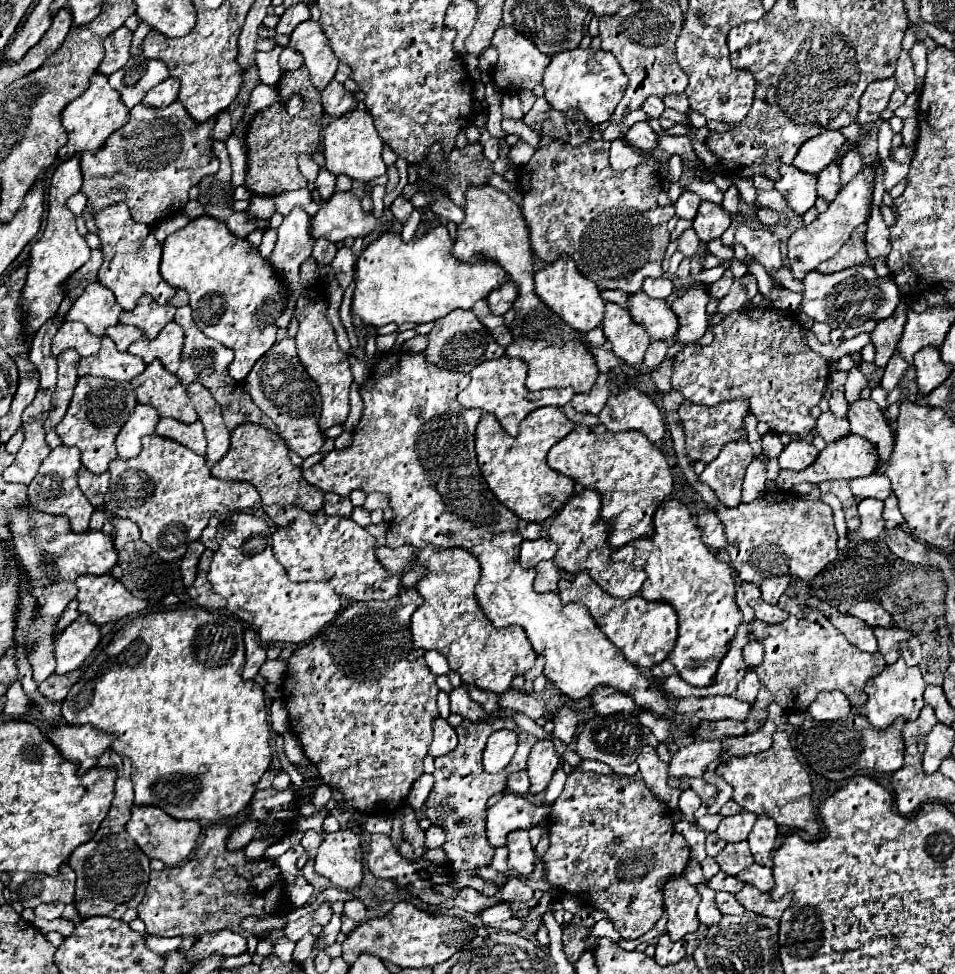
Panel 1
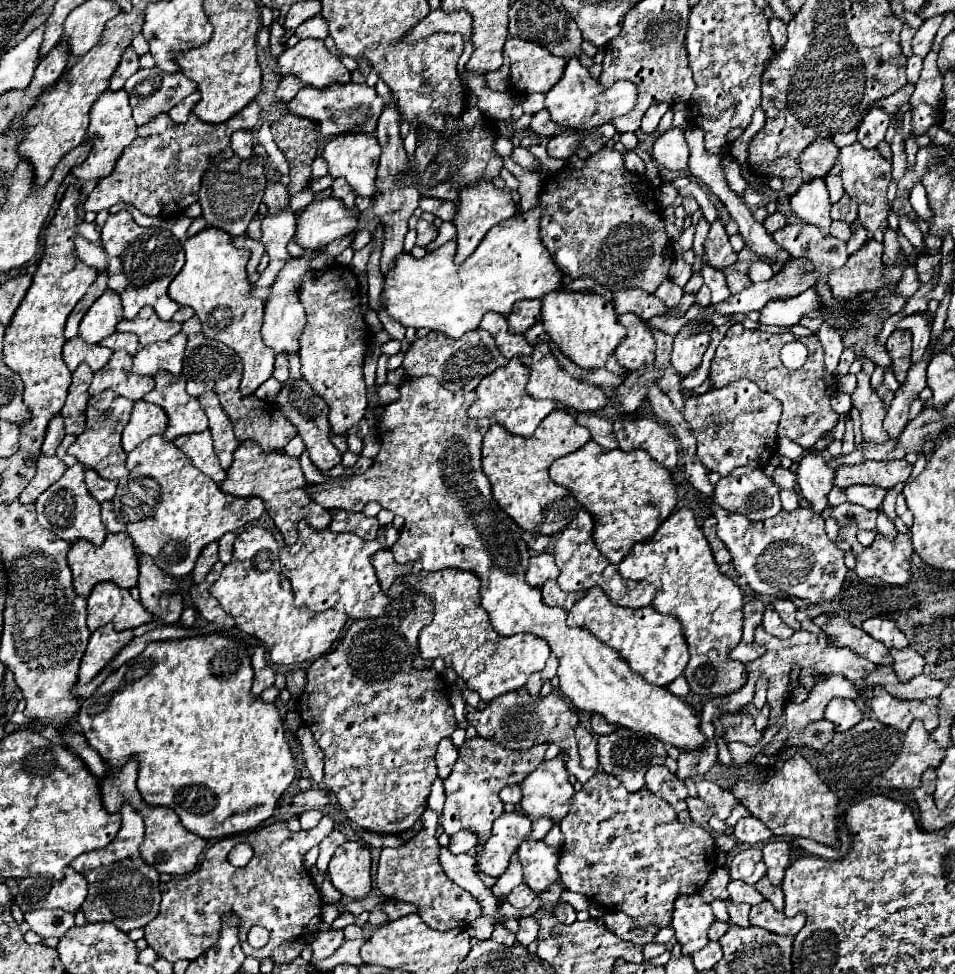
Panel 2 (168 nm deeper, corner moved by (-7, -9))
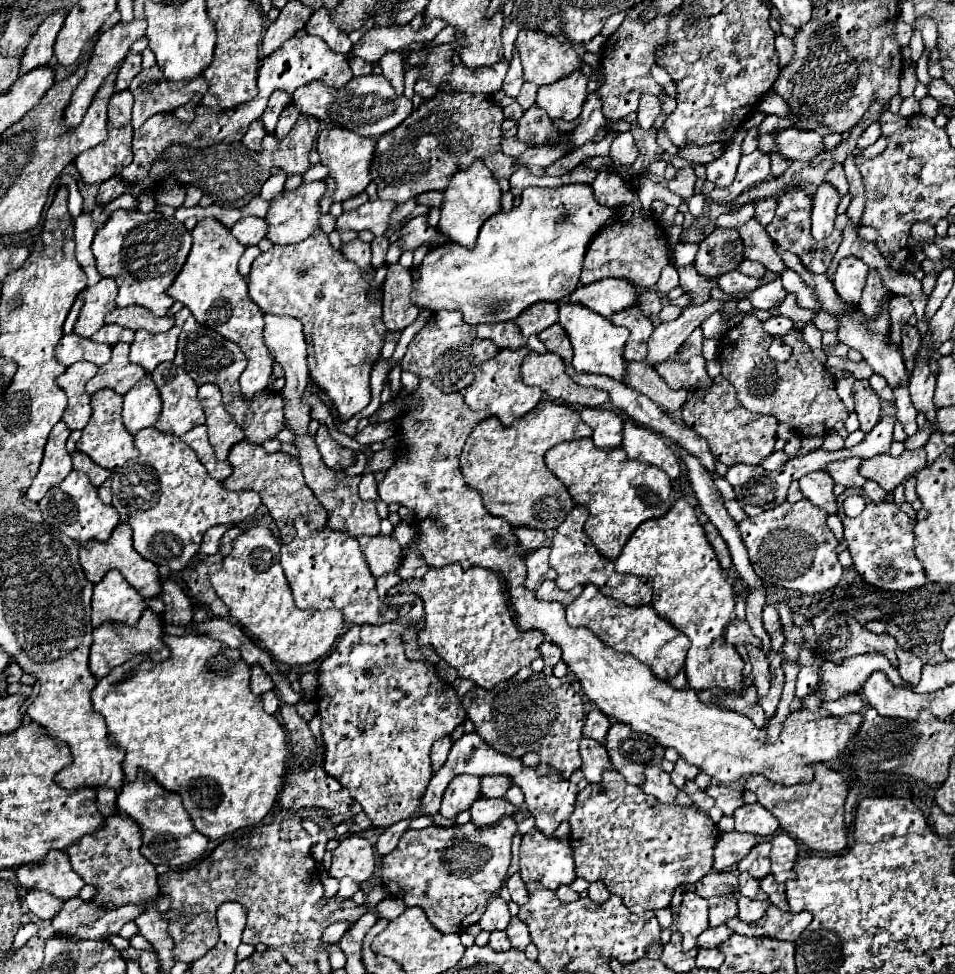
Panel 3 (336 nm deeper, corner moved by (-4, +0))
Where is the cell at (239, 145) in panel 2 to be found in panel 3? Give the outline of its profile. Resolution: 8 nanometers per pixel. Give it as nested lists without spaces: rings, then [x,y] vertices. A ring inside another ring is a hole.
[[[255,121],[255,123],[251,123],[249,127],[247,127],[247,131],[245,131],[245,135],[243,135],[243,145],[245,147],[249,147],[251,151],[257,151],[257,149],[261,149],[261,139],[265,137],[267,133],[265,133],[265,129],[263,129],[263,123],[261,121]]]

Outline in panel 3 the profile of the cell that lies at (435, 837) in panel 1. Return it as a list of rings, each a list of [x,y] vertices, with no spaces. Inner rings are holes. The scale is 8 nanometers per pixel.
[[[503,797],[501,799],[479,799],[479,803],[471,805],[469,813],[471,813],[471,823],[475,827],[483,827],[483,825],[493,825],[503,815],[515,815],[517,807],[511,805]]]

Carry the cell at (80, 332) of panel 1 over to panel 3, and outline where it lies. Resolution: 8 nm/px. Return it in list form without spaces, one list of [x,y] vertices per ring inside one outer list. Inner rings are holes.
[[[71,333],[71,335],[61,337],[55,349],[55,355],[59,363],[63,363],[65,367],[71,367],[77,361],[89,361],[95,365],[103,365],[111,359],[111,347]]]

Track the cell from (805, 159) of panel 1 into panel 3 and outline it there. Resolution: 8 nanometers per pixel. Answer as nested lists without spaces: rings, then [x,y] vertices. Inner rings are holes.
[[[789,129],[779,133],[779,153],[789,161],[811,161],[823,151],[823,137],[817,131]]]

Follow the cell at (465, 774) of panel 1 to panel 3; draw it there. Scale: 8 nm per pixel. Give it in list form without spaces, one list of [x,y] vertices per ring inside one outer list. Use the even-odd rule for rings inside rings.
[[[457,775],[445,789],[439,813],[453,819],[457,813],[469,809],[477,799],[481,799],[481,779],[473,775]]]

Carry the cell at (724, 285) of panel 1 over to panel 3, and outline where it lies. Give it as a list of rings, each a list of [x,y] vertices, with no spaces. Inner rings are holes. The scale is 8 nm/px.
[[[741,261],[741,265],[739,265],[739,271],[743,273],[743,275],[749,275],[749,277],[763,277],[763,273],[765,273],[765,267],[761,265],[761,263],[755,263],[755,261]]]

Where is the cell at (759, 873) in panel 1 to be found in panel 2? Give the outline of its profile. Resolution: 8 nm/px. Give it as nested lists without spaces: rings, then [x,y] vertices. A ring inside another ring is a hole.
[[[762,878],[762,880],[756,882],[756,890],[758,890],[766,900],[770,900],[778,912],[784,910],[784,894],[782,894],[782,888],[780,888],[780,886],[772,886],[770,880]]]

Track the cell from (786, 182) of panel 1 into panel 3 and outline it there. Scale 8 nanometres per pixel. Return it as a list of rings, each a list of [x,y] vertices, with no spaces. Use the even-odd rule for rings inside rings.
[[[821,183],[811,199],[813,199],[811,233],[815,239],[825,239],[833,231],[833,221],[837,217],[839,193],[829,183]]]

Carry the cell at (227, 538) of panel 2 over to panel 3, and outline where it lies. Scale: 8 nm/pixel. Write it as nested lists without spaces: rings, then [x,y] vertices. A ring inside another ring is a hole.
[[[231,527],[229,531],[225,531],[225,535],[221,537],[221,555],[223,557],[227,557],[229,553],[231,553],[231,547],[233,547],[233,539],[237,537],[237,535],[241,535],[241,529],[239,527]]]

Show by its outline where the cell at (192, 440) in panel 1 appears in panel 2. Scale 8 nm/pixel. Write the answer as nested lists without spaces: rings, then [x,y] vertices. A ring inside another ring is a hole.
[[[202,432],[202,434],[188,434],[188,436],[180,436],[174,440],[174,444],[192,460],[192,464],[204,472],[206,476],[210,476],[214,482],[222,484],[226,480],[226,470],[220,468],[218,458],[212,450],[212,436],[210,432]]]

